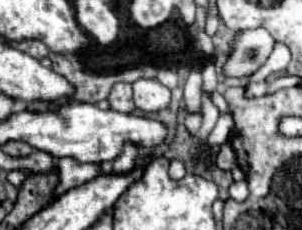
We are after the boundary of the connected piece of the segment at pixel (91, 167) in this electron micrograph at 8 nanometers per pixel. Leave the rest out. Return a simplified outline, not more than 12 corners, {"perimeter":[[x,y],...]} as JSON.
{"perimeter":[[60,158],[60,184],[54,194],[64,194],[102,174],[100,164],[82,164]]}

